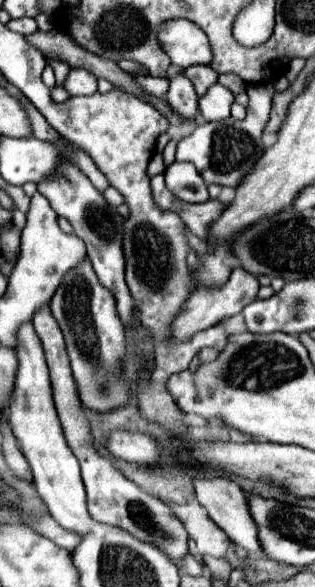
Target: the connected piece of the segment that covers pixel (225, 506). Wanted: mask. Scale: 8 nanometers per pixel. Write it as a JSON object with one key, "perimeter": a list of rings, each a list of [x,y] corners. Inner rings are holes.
{"perimeter":[[[210,478],[210,480],[194,480],[196,498],[206,508],[208,516],[228,534],[234,544],[244,548],[252,556],[262,556],[260,542],[256,540],[256,524],[252,524],[252,516],[248,516],[248,500],[242,488],[230,478]]]}

